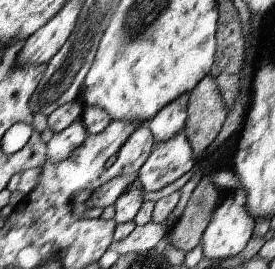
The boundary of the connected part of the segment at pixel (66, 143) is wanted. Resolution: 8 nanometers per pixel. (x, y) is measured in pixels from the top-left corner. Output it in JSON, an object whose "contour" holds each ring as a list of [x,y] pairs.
{"contour":[[[78,117],[62,132],[54,133],[46,143],[46,162],[59,163],[69,157],[89,134],[86,132],[82,119]]]}

